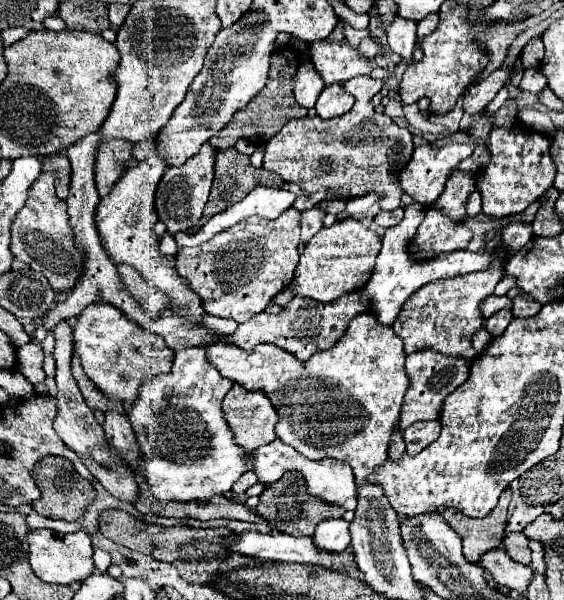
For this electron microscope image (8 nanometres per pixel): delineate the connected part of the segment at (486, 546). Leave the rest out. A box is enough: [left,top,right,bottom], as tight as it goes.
[442,488,512,562]

